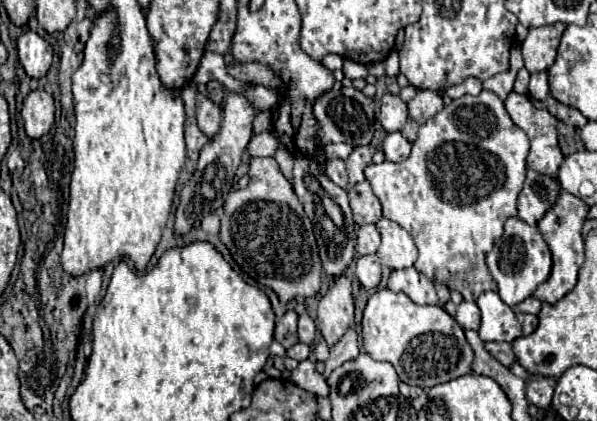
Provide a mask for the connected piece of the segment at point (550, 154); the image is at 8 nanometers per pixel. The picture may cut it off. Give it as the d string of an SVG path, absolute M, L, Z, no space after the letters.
M514 91L508 95L504 105L512 121L530 139L530 153L526 159L528 167L554 177L560 163L564 161L562 151L558 147L558 119L552 117L546 109L536 109L528 95L520 95Z

